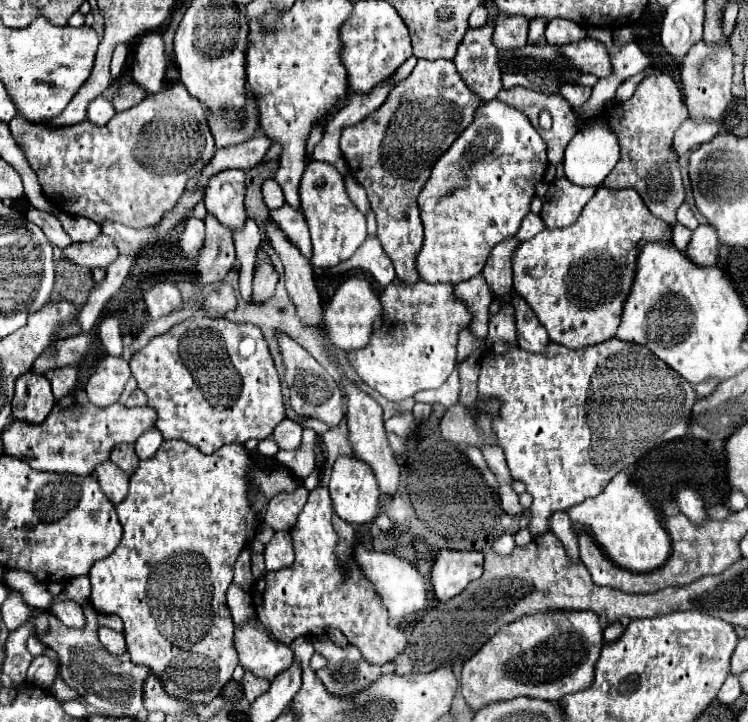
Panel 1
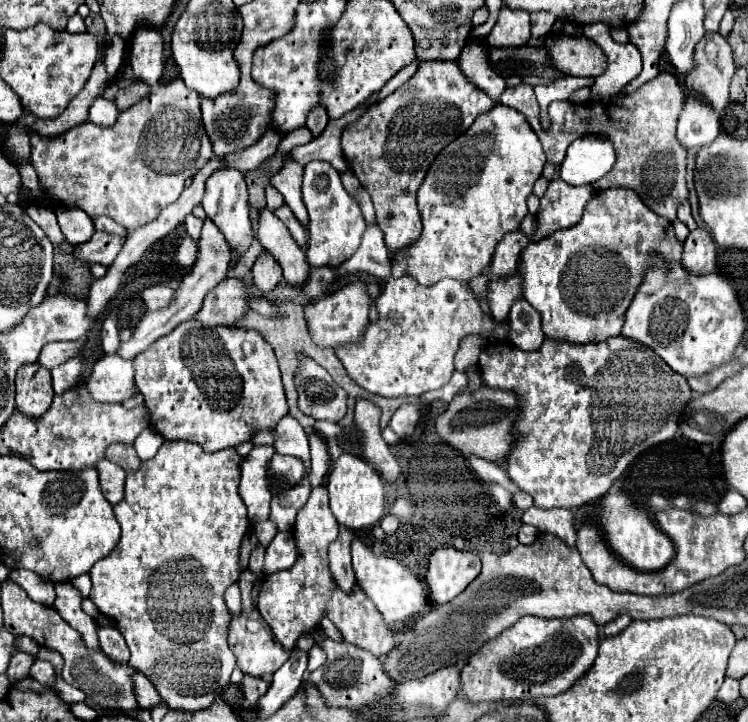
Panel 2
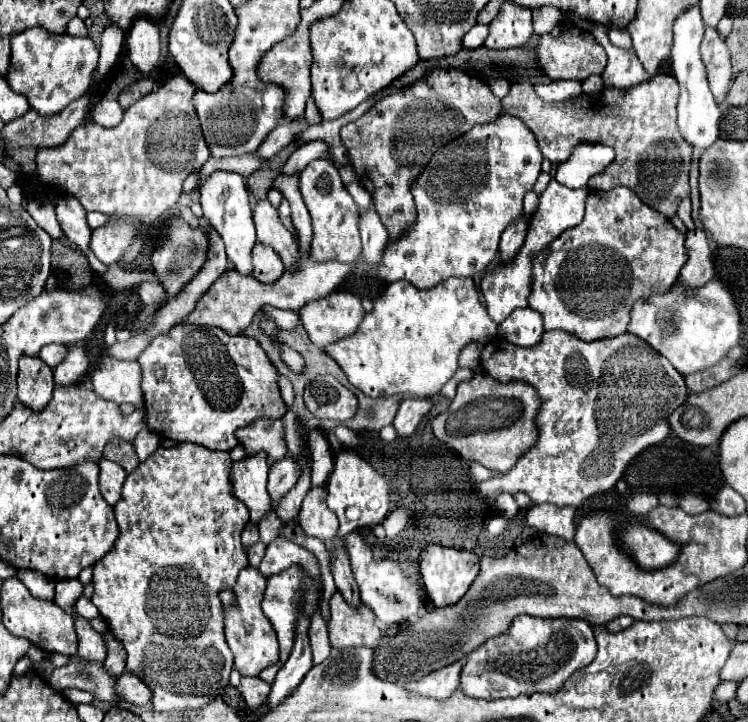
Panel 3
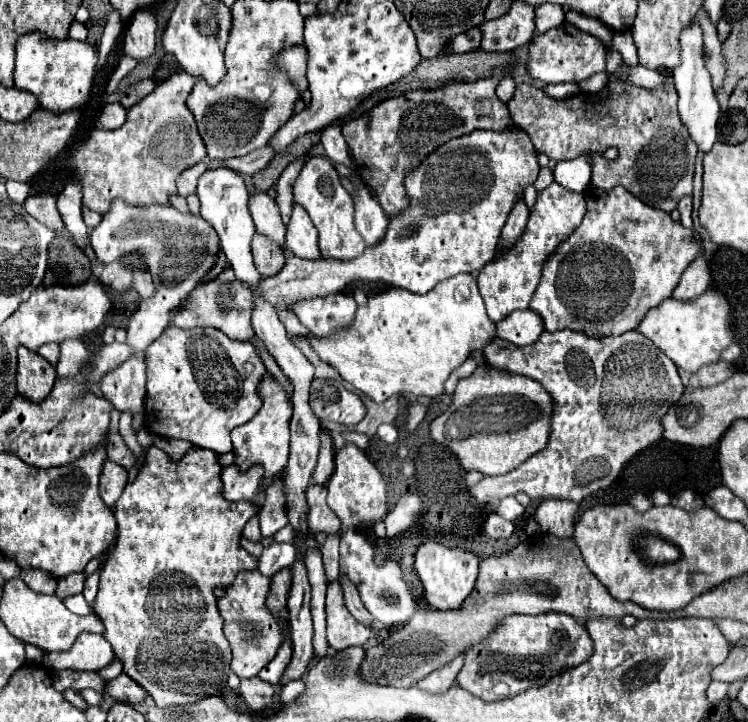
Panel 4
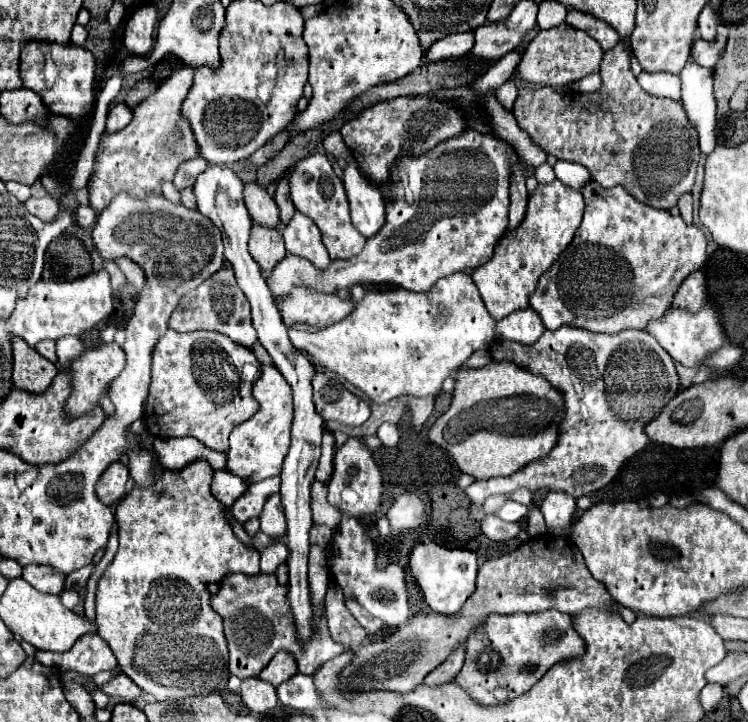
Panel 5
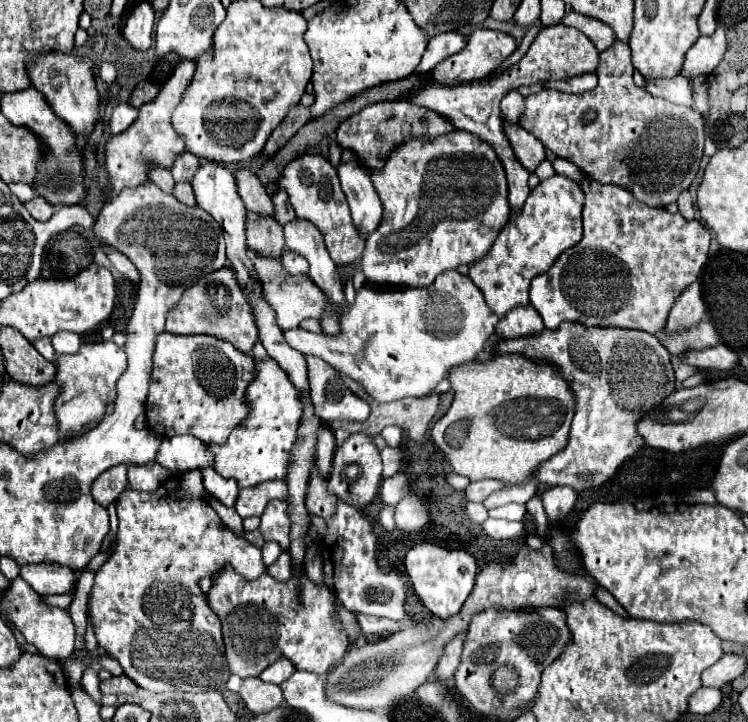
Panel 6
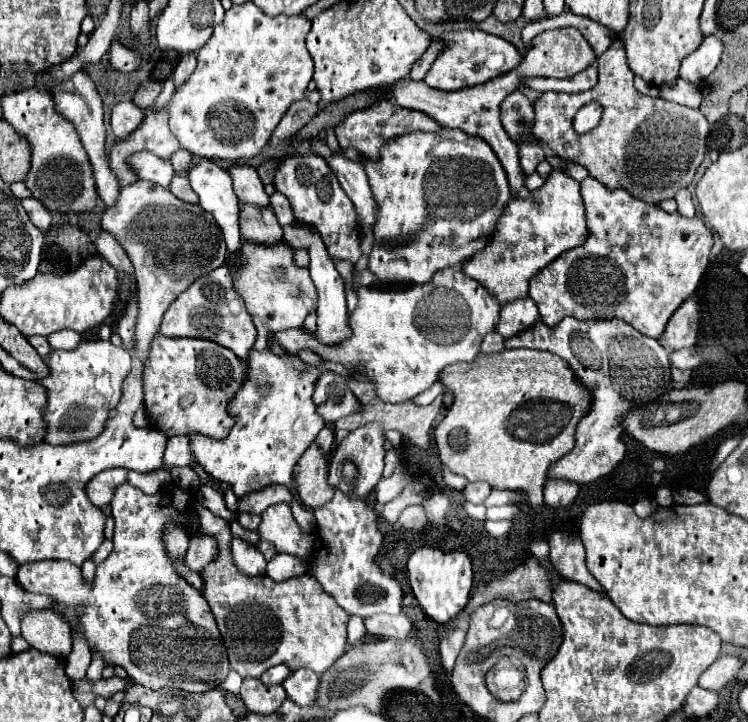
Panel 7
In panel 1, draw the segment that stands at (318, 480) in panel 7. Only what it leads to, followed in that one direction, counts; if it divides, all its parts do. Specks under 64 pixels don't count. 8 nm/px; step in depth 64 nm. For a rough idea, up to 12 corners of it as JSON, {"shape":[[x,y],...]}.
{"shape":[[328,490],[290,532],[294,564],[254,584],[282,644],[340,630],[364,660],[406,650],[374,584],[336,556]]}

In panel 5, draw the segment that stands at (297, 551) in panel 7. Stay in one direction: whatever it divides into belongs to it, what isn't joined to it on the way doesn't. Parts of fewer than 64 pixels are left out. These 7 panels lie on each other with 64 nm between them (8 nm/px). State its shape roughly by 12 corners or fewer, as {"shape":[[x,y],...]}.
{"shape":[[278,494],[268,496],[260,530],[268,536],[286,534],[286,518]]}

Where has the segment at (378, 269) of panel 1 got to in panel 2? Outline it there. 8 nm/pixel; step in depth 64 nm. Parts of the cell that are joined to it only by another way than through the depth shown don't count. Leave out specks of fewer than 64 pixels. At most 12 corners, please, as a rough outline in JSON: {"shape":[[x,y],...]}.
{"shape":[[368,226],[356,254],[336,274],[362,270],[386,282],[390,252],[380,228]]}

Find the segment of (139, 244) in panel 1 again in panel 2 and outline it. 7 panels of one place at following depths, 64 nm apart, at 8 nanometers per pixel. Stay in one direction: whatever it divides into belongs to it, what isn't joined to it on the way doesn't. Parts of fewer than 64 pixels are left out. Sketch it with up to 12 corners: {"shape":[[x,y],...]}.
{"shape":[[108,216],[94,220],[96,230],[128,240],[128,230]]}

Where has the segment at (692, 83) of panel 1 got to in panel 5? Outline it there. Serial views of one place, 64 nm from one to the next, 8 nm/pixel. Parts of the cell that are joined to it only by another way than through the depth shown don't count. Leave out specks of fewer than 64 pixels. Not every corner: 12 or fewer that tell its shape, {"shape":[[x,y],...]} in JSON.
{"shape":[[706,4],[698,18],[700,38],[714,42],[718,16]]}

